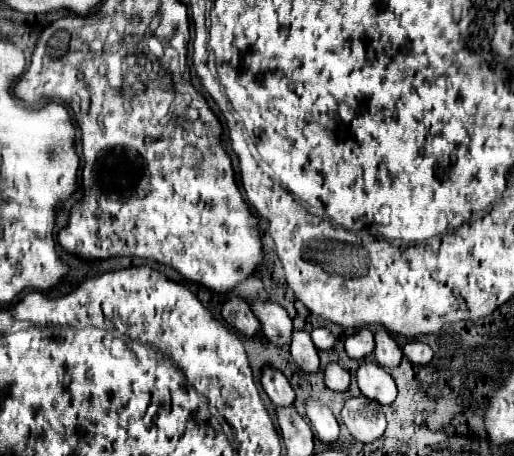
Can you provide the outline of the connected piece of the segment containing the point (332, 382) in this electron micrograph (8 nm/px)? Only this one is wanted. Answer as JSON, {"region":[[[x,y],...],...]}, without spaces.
{"region":[[[329,364],[325,368],[325,384],[333,392],[347,392],[349,390],[349,372],[343,370],[339,364]]]}

